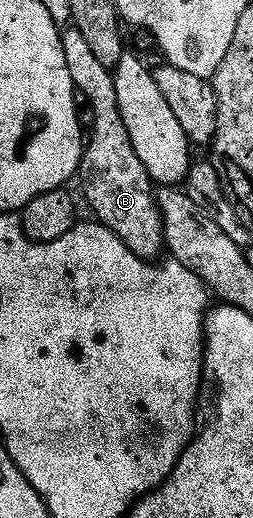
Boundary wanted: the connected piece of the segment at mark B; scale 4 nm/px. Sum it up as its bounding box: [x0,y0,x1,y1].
[62,30,165,261]

